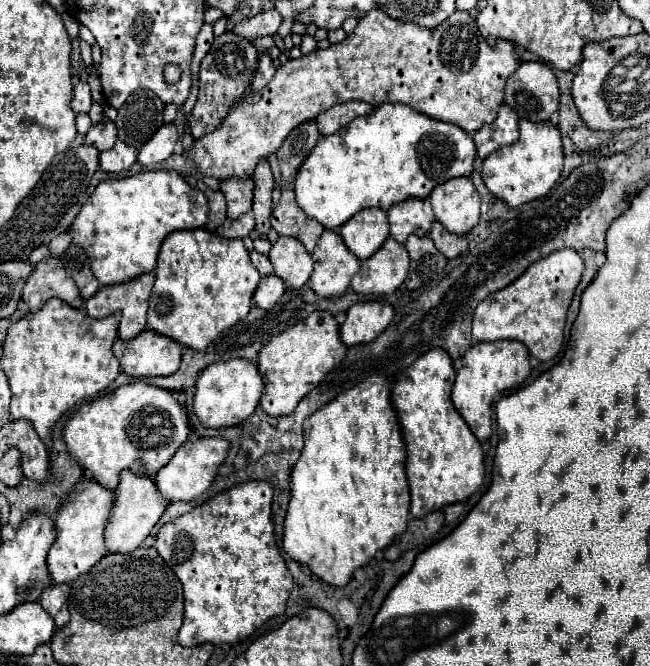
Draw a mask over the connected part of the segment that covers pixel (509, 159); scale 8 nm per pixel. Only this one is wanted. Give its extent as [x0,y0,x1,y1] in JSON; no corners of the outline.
[482,120,564,208]

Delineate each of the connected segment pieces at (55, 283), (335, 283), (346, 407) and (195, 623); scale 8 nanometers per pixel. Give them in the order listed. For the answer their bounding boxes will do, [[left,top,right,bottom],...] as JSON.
[[22,258,82,312],[310,230,360,296],[282,376,410,588],[156,482,294,648]]

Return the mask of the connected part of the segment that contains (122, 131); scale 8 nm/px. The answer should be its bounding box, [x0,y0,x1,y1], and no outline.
[118,88,164,150]

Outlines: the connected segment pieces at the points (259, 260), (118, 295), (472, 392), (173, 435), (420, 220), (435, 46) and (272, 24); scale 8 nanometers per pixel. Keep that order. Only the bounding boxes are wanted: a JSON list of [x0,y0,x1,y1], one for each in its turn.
[[250,252,272,276],[86,274,154,340],[452,340,530,442],[64,382,190,490],[388,198,434,244],[184,10,520,180],[232,8,282,42]]

